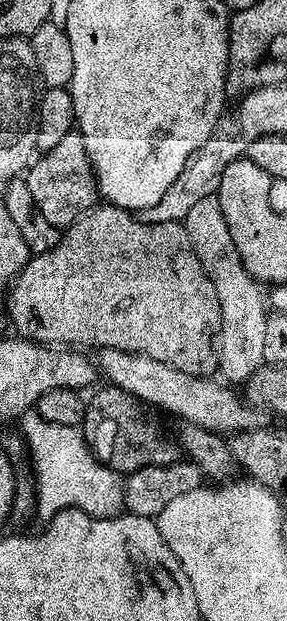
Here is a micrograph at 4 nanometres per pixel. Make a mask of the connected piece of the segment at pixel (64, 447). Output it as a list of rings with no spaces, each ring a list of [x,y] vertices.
[[[37,409],[24,412],[19,424],[35,461],[36,514],[42,520],[51,520],[67,509],[83,510],[95,518],[115,517],[122,512],[122,476],[97,460],[78,426],[51,424]]]

